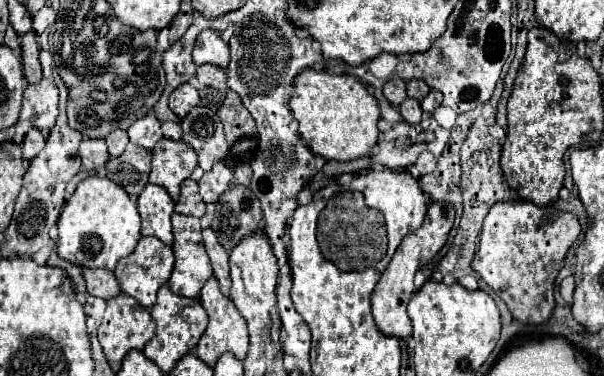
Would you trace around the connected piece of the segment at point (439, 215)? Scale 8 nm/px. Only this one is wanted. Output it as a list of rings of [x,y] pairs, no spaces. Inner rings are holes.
[[[444,199],[440,201],[430,201],[428,205],[428,213],[426,213],[426,219],[422,223],[422,227],[418,227],[418,231],[406,235],[406,239],[402,239],[394,259],[388,263],[386,271],[382,273],[374,293],[372,293],[372,315],[374,315],[374,321],[378,325],[378,329],[384,333],[384,335],[394,335],[398,339],[408,339],[412,335],[412,321],[406,313],[406,307],[408,307],[408,301],[414,293],[414,285],[412,285],[412,279],[416,275],[416,271],[420,267],[424,267],[440,249],[442,245],[446,243],[448,239],[448,233],[454,225],[454,207],[450,207],[450,203],[444,203]]]

